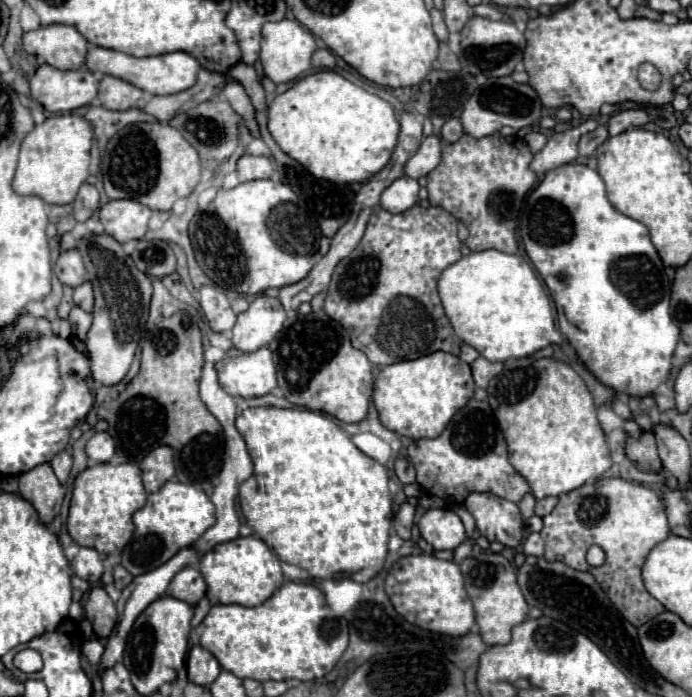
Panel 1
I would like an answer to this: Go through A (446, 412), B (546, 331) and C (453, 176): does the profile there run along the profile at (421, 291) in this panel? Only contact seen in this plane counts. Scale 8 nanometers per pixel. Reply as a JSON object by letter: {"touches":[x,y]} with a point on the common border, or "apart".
{"A":{"touches":[421,356]},"B":{"touches":[443,305]},"C":{"touches":[447,211]}}

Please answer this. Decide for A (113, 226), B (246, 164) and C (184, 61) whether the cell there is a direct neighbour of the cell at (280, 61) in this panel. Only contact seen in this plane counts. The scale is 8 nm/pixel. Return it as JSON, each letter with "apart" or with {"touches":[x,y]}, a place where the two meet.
{"A":"apart","B":"apart","C":"apart"}

